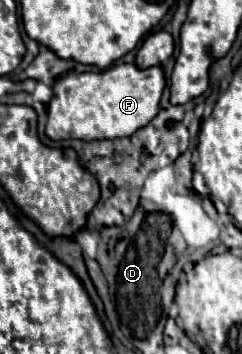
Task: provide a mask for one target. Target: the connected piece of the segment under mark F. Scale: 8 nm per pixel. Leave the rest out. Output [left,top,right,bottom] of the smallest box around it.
[47,64,165,140]

